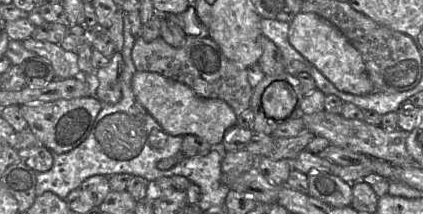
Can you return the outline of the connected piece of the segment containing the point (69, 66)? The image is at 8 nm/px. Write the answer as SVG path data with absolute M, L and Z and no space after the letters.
M31 37L23 40L21 43L28 51L45 58L50 62L55 79L81 77L76 53L63 50L59 44L36 41Z

